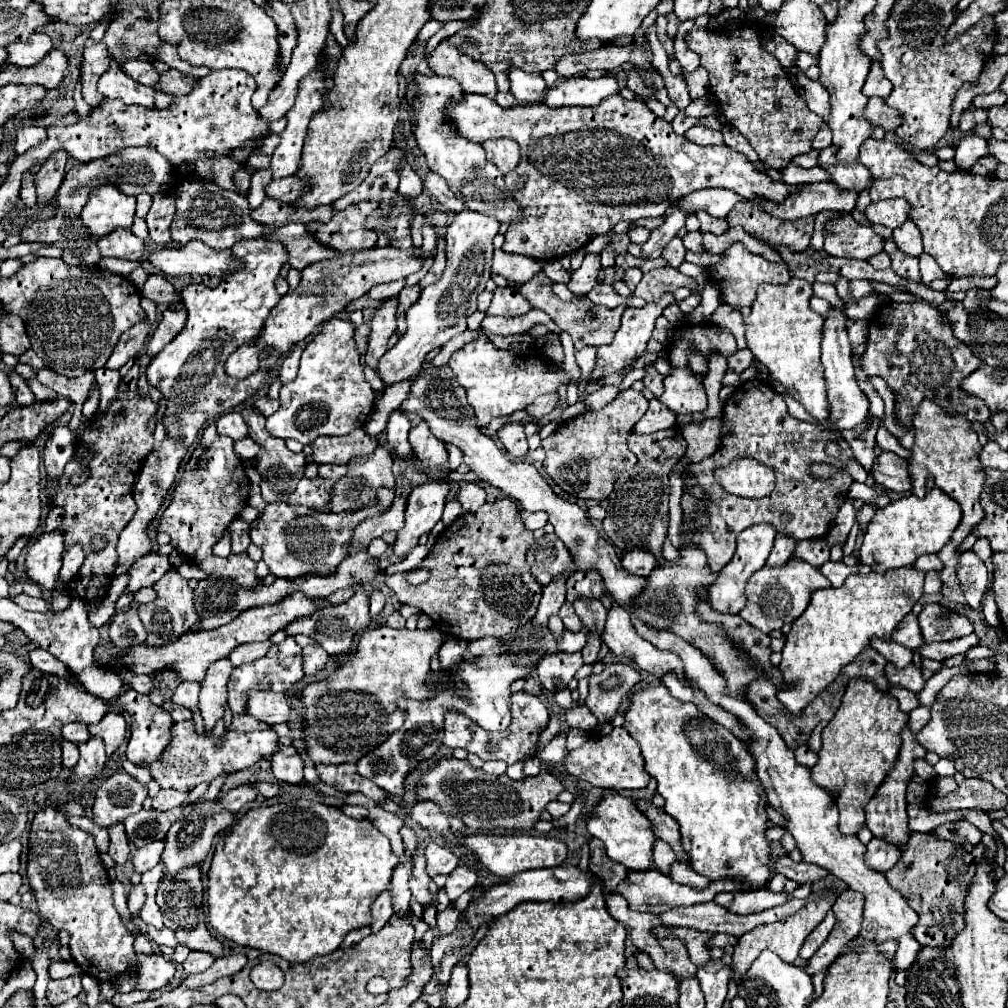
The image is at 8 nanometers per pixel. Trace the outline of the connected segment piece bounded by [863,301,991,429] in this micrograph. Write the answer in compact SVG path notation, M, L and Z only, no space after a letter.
M881 303L869 319L867 349L863 355L863 369L867 375L879 375L887 381L897 399L897 421L903 429L911 427L913 413L923 399L931 399L945 411L965 415L969 421L987 423L991 413L983 399L961 391L965 375L975 371L981 361L971 349L961 343L951 327L943 323L941 311L927 303Z

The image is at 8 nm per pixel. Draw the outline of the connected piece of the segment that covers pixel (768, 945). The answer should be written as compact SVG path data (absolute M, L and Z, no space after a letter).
M825 893L825 895L821 895L821 897L813 899L813 901L809 901L809 903L807 903L803 909L799 909L797 913L793 913L793 915L789 915L789 917L777 921L777 923L771 923L771 925L759 925L759 927L755 927L753 931L741 935L739 941L737 941L737 945L735 945L735 951L733 951L733 965L731 965L731 967L733 967L733 979L741 979L741 977L747 973L747 969L751 967L751 963L755 961L755 957L757 957L763 949L771 949L771 951L775 951L785 963L793 963L793 961L797 959L797 955L799 955L799 949L801 949L803 941L805 941L807 935L825 919L825 915L827 915L827 911L831 909L833 903L835 903L835 897L829 895L829 893Z

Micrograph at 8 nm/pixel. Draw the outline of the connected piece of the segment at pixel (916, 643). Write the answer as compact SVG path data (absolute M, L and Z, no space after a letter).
M909 613L893 631L891 635L893 641L901 643L903 647L907 649L919 649L925 645L923 641L923 635L921 635L921 627L919 627L919 621L917 621L917 615Z

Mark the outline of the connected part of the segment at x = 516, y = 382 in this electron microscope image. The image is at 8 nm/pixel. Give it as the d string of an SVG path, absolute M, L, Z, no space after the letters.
M479 337L455 351L449 359L449 367L457 375L457 381L465 387L479 427L485 427L495 417L507 417L519 409L525 409L539 395L553 393L561 383L569 383L569 377L561 367L559 371L551 371L553 363L539 349L529 349L529 353L519 353L517 357L509 351L495 349L485 337Z

